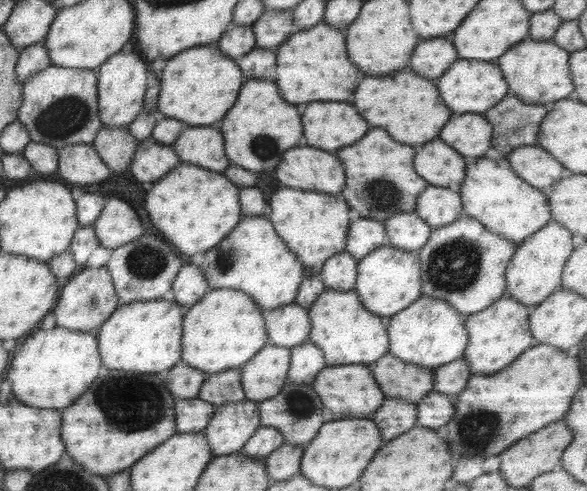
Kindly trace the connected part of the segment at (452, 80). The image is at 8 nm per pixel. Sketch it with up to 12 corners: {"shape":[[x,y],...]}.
{"shape":[[459,59],[437,82],[453,114],[487,112],[509,91],[497,62]]}

